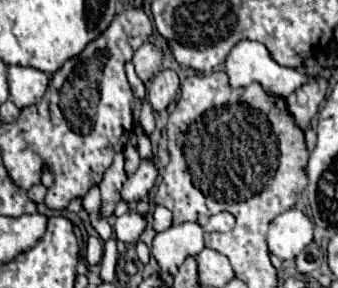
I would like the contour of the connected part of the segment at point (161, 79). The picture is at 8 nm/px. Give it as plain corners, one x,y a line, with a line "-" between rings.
161,70
147,86
147,100
155,110
165,110
179,92
179,76
175,70

